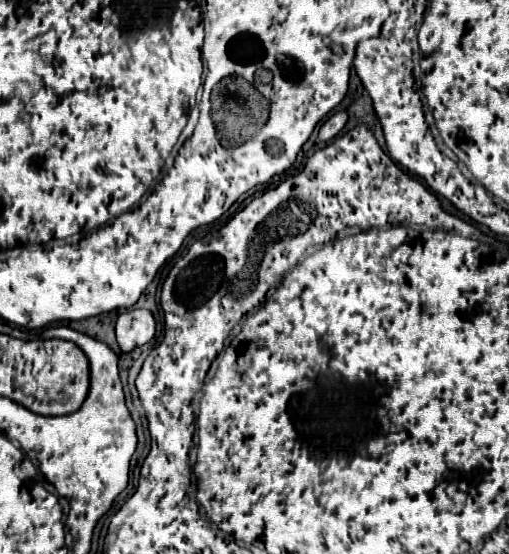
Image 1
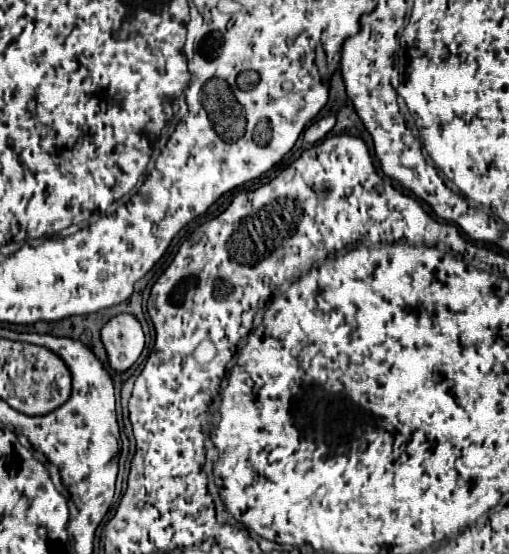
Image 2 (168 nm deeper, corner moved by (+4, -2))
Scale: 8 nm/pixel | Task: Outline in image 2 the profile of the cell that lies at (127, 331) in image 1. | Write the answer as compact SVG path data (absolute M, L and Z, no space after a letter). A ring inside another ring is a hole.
M121 313L107 321L107 325L101 329L101 343L107 351L109 367L123 373L141 355L145 347L145 335L133 315Z

